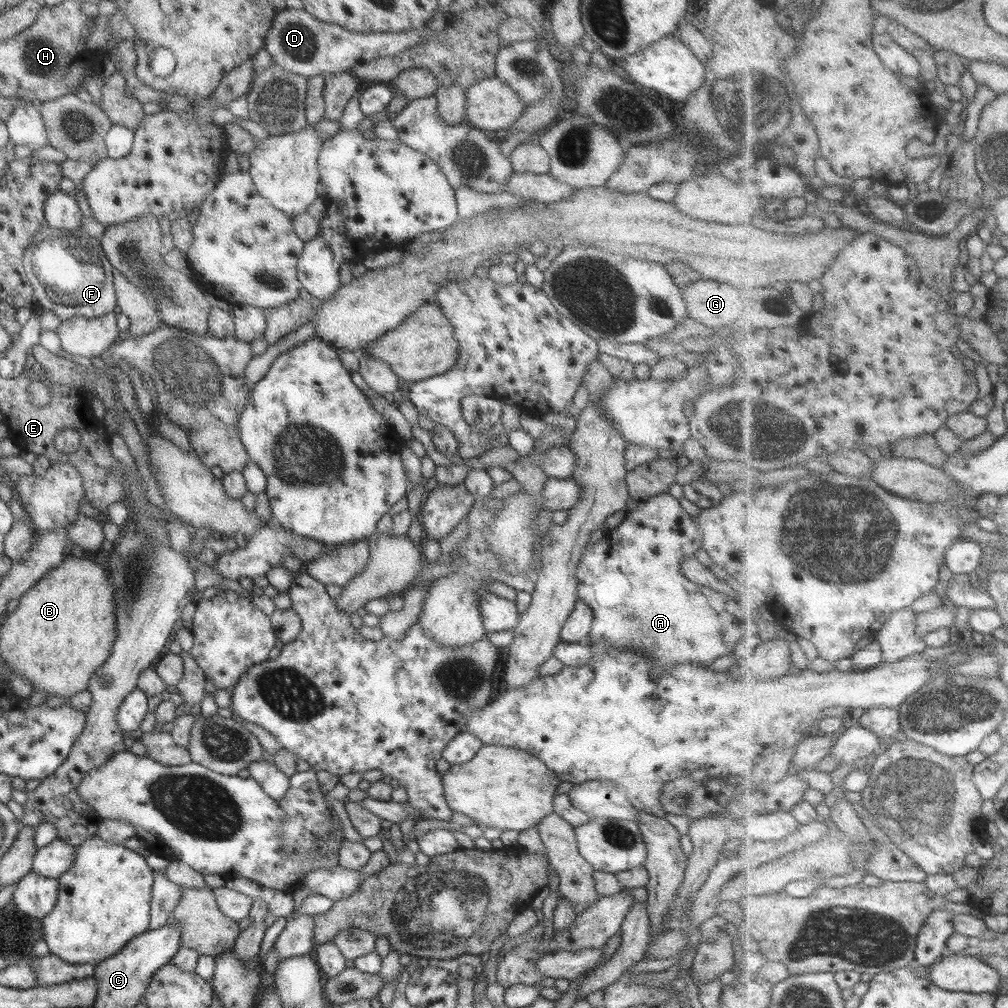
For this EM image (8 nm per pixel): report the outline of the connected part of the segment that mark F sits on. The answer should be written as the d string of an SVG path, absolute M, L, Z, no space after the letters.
M49 226L42 242L32 242L28 248L28 256L34 265L33 272L40 281L40 290L36 290L37 306L51 310L62 320L72 317L94 318L113 312L117 304L113 285L113 266L102 251L99 239L90 236L82 228L73 231L62 229L62 234L54 234L54 228Z

